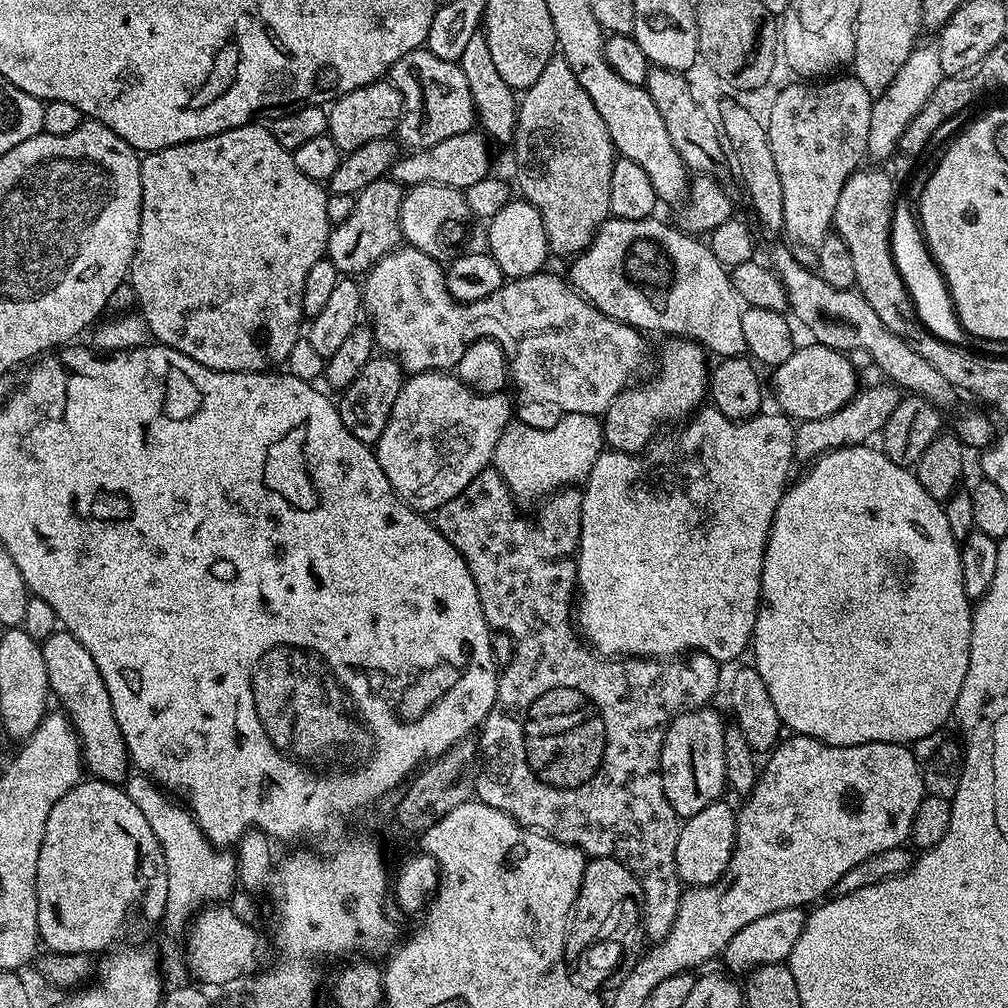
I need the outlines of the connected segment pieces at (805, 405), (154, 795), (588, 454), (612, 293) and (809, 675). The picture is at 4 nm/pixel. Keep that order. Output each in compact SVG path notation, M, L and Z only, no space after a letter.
M808 342L805 348L804 345L796 347L786 362L771 369L770 375L771 399L772 396L776 399L775 407L793 422L826 418L826 414L834 414L834 410L849 404L858 391L858 370L851 364L849 357L815 342Z
M143 774L131 775L125 781L124 789L134 806L145 815L146 822L154 833L158 850L162 852L165 860L167 894L166 898L164 897L164 914L160 922L165 935L158 950L165 981L173 987L181 987L187 983L190 976L183 955L177 954L179 948L182 948L181 938L184 929L200 909L223 903L233 888L235 890L238 882L238 862L233 853L226 854L224 852L227 851L217 850L197 826L195 817L184 814L183 807L179 803L171 799L166 800L167 795L163 787L151 777Z
M565 412L560 418L557 424L552 424L549 428L535 428L532 424L512 422L502 438L498 438L492 464L517 501L539 501L569 486L583 485L594 462L605 451L604 426L597 417Z
M608 219L596 232L592 245L571 261L572 269L566 276L572 287L602 314L629 324L641 333L665 332L663 335L668 338L694 340L711 355L713 352L716 358L745 355L746 338L742 338L744 308L732 285L729 269L714 258L711 247L700 241L703 239L656 219Z
M856 444L853 448L835 448L833 452L827 452L809 467L813 468L797 484L795 481L785 491L778 502L762 566L760 608L756 611L750 641L750 652L756 655L754 667L762 674L762 682L766 682L770 702L774 702L774 710L778 710L781 725L785 729L792 728L788 730L797 736L809 736L839 748L870 742L908 746L918 738L926 738L926 734L941 731L944 723L953 719L958 694L970 666L974 608L962 586L960 544L950 530L950 522L946 522L944 504L934 499L909 469L890 462L879 447L872 447Z

